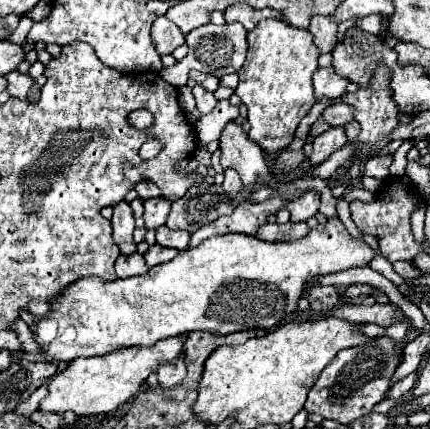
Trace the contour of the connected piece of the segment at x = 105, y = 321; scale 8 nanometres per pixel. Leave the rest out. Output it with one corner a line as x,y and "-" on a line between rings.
329,218
327,224
319,224
301,240
293,242
263,242
259,238
247,238
245,234
223,234
201,242
197,248
183,250
175,260
163,266
149,268
143,276
133,276
125,280
101,280
101,278
79,278
69,284
59,298
49,302
51,314
37,318
31,328
35,342
39,344
45,358
55,362
71,362
79,356
103,356
123,348
153,346
159,340
185,336
193,330
205,330
211,334
233,334
241,330
271,330
285,314
297,308
301,292
307,288
307,280
315,276
325,276
341,272
347,268
367,266
375,250
365,242
351,238
339,218

